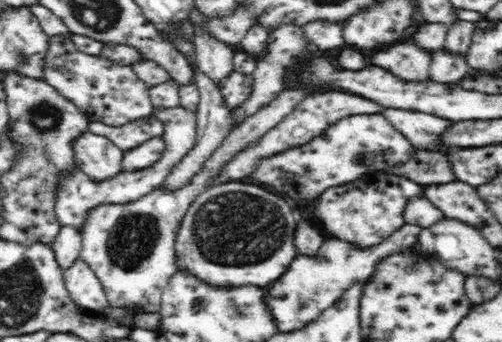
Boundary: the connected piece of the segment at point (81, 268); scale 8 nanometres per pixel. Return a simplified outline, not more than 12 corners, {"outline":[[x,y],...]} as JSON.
{"outline":[[85,261],[63,277],[72,301],[99,314],[109,305],[100,278]]}

